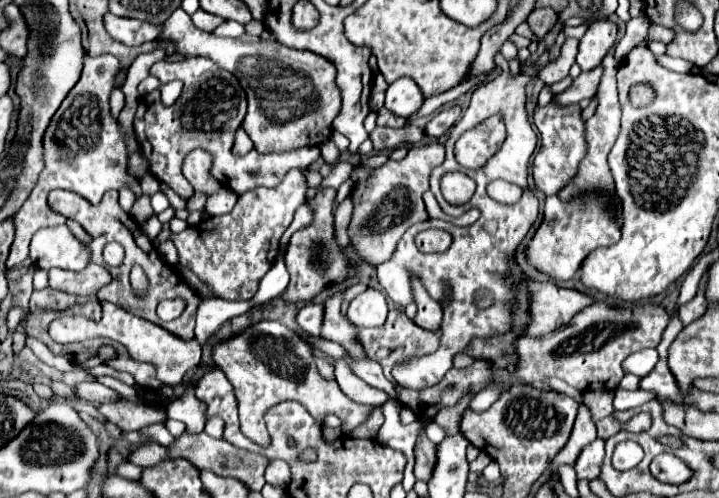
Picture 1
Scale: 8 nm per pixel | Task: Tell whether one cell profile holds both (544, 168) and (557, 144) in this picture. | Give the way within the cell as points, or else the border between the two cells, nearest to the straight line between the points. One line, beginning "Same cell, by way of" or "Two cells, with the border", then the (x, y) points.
Same cell, by way of (543, 166)

